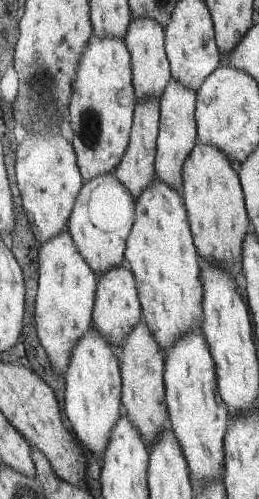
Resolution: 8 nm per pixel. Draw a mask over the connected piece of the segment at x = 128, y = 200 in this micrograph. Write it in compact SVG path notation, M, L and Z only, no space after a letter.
M113 172L103 173L93 177L93 180L84 181L77 193L66 229L72 235L81 257L92 270L97 271L97 276L101 276L107 269L124 264L124 245L135 219L135 199L124 189Z

